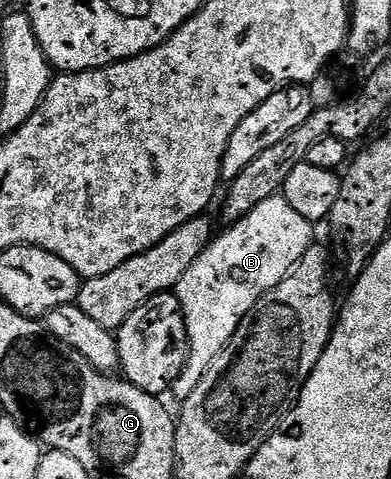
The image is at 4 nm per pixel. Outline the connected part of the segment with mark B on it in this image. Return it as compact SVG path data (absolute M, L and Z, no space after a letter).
M281 194L268 197L268 201L260 201L260 205L252 209L252 213L248 213L238 223L229 224L225 230L219 239L218 236L211 238L204 253L200 253L200 257L192 261L184 277L180 277L176 288L178 304L182 307L182 316L186 322L188 344L186 364L172 388L172 395L178 401L188 398L192 389L196 389L200 377L204 377L204 369L208 369L208 365L216 361L224 345L228 345L228 341L236 333L240 321L254 308L256 301L260 301L262 294L280 285L284 273L288 273L288 269L292 269L292 265L296 265L296 261L300 261L300 257L304 257L304 253L315 242L315 228L307 219L300 217L300 213L296 213L296 209L292 209L292 205L288 205Z

